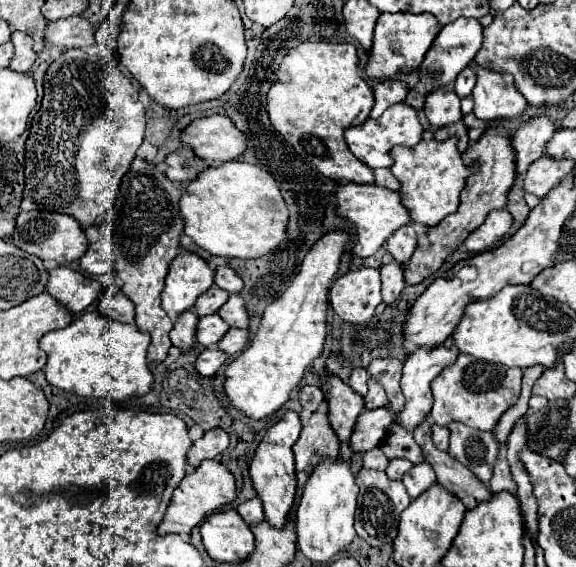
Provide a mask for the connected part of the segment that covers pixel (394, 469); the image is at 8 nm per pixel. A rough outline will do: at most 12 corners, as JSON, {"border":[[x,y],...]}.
{"border":[[390,460],[386,468],[390,480],[400,480],[412,462]]}

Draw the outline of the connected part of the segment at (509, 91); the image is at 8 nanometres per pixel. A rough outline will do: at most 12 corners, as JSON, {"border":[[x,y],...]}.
{"border":[[478,64],[476,118],[512,118],[526,110],[512,74]]}

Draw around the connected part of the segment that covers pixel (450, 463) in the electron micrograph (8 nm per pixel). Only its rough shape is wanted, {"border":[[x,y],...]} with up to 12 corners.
{"border":[[428,422],[414,430],[436,480],[470,510],[492,492],[466,466],[440,452]]}

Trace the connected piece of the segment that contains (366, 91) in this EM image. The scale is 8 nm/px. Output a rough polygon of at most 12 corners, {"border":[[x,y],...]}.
{"border":[[302,42],[266,96],[296,154],[372,184],[344,130],[374,106],[348,42]]}

